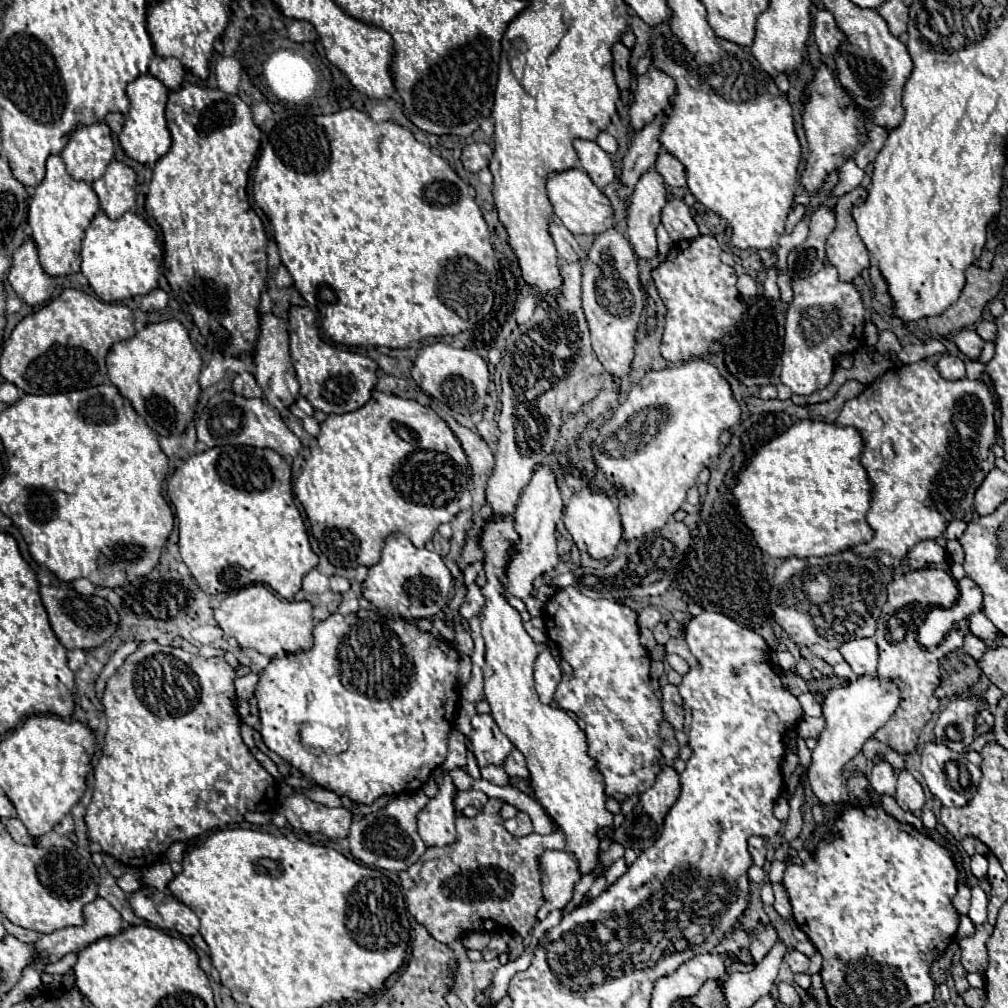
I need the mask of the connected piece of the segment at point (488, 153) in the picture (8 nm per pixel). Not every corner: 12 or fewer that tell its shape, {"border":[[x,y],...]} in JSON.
{"border":[[486,142],[468,144],[462,164],[470,172],[488,166],[492,148]]}

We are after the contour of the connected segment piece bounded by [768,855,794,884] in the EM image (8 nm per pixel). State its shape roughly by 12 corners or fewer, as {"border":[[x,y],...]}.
{"border":[[792,856],[771,863],[768,877],[771,884],[782,883],[786,864],[793,864]]}

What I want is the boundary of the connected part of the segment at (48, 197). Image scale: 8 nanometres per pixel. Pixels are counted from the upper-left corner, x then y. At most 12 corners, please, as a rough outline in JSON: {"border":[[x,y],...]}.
{"border":[[62,158],[28,206],[48,276],[80,272],[84,230],[100,206]]}

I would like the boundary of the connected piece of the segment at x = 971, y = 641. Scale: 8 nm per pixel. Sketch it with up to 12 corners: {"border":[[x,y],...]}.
{"border":[[966,636],[964,650],[974,660],[986,652],[986,644],[976,636]]}

